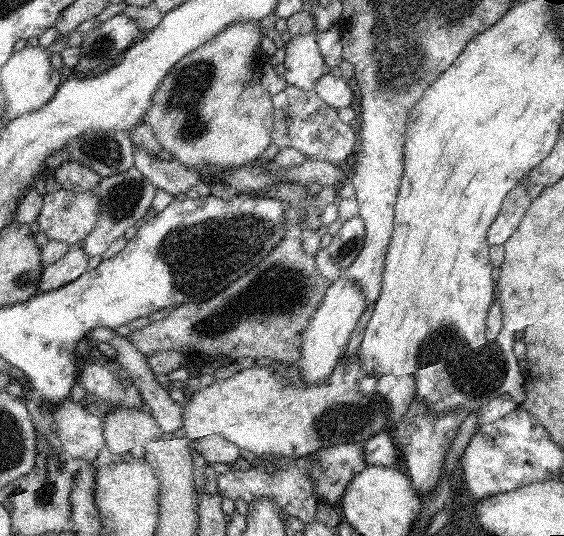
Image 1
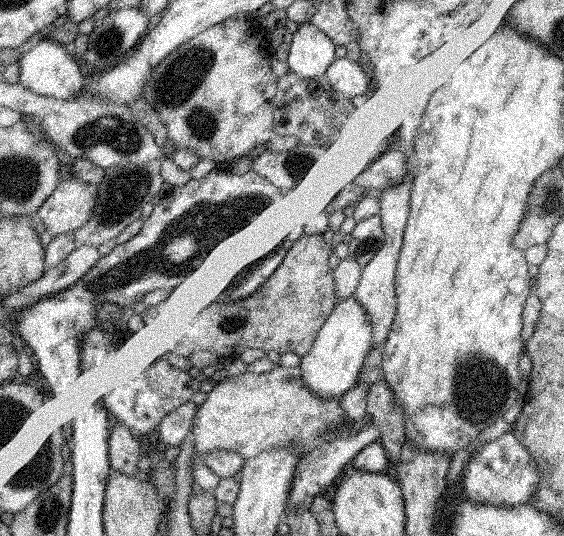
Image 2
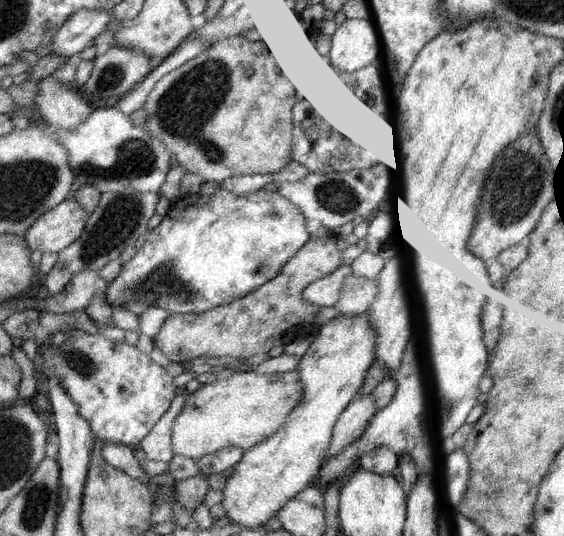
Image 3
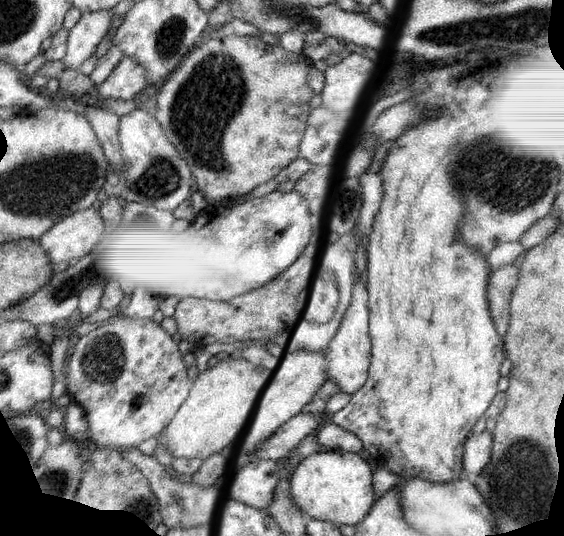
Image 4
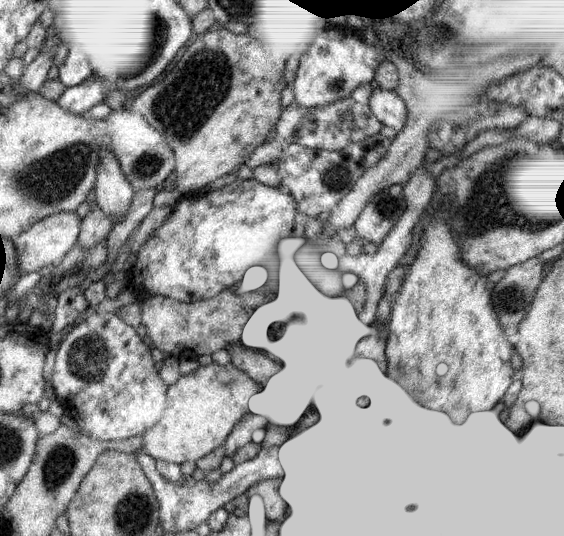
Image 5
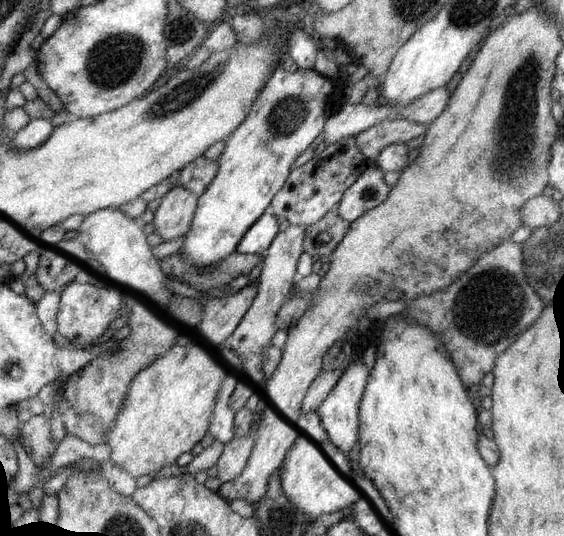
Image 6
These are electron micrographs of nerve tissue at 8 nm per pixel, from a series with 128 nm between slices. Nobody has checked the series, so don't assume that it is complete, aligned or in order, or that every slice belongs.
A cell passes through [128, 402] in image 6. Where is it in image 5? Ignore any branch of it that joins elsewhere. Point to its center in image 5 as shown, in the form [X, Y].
[204, 407]

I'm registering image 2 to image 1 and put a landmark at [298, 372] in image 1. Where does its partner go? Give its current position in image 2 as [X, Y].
[325, 368]

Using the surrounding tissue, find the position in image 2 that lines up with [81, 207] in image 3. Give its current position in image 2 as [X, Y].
[80, 192]

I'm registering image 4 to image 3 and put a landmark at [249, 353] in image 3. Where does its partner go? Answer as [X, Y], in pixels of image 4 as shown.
[257, 341]

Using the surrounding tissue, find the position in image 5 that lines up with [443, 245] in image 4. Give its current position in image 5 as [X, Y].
[466, 260]

